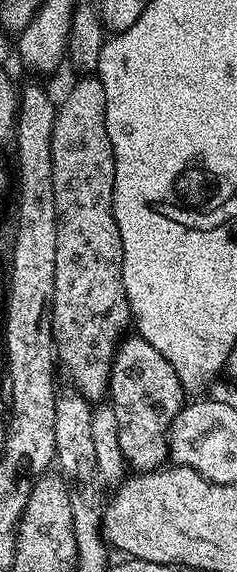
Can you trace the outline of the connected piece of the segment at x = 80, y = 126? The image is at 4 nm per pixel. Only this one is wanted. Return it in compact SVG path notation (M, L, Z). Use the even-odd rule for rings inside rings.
M83 74L78 79L68 90L67 97L58 101L51 138L53 198L57 210L57 274L51 303L51 329L55 331L55 351L62 375L64 372L71 379L70 387L84 399L96 402L108 395L115 350L133 317L123 281L121 230L117 230L113 214L115 155L105 126L105 90L98 75Z

